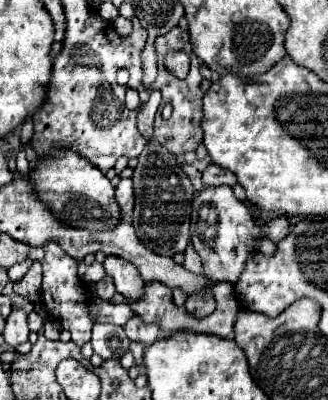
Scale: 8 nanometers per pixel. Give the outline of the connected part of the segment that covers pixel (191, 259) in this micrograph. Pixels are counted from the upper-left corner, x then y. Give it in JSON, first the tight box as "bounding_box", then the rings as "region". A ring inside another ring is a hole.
{"bounding_box":[183,245,203,275],"region":[[[189,245],[187,251],[185,251],[185,263],[183,263],[183,267],[185,267],[187,271],[195,273],[195,275],[201,275],[201,273],[203,273],[201,259],[199,259],[199,255],[193,251],[193,245]]]}

